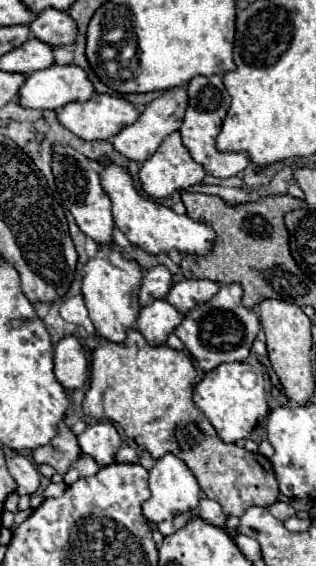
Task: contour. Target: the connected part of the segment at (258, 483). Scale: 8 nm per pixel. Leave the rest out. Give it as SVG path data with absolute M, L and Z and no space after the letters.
M128 329L128 335L122 343L112 343L100 335L94 335L94 339L96 339L96 347L92 349L90 389L86 391L86 397L82 403L84 413L88 417L118 423L124 429L124 433L130 439L134 439L142 449L148 449L154 459L160 459L164 453L174 453L190 467L204 495L220 503L224 515L240 517L250 505L268 507L270 503L276 501L278 483L270 461L258 453L248 453L240 445L222 443L214 427L206 419L206 415L194 405L192 393L194 393L198 373L186 351L176 351L168 345L152 347L136 329Z

